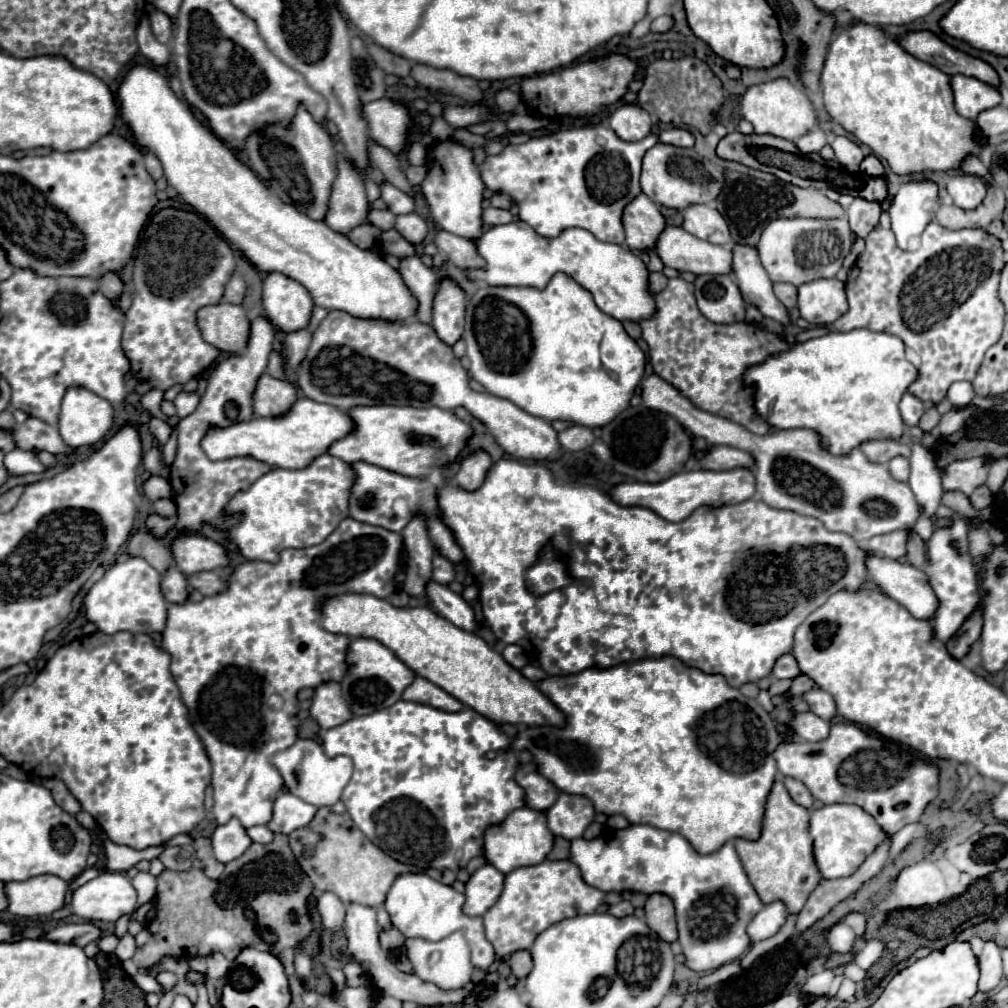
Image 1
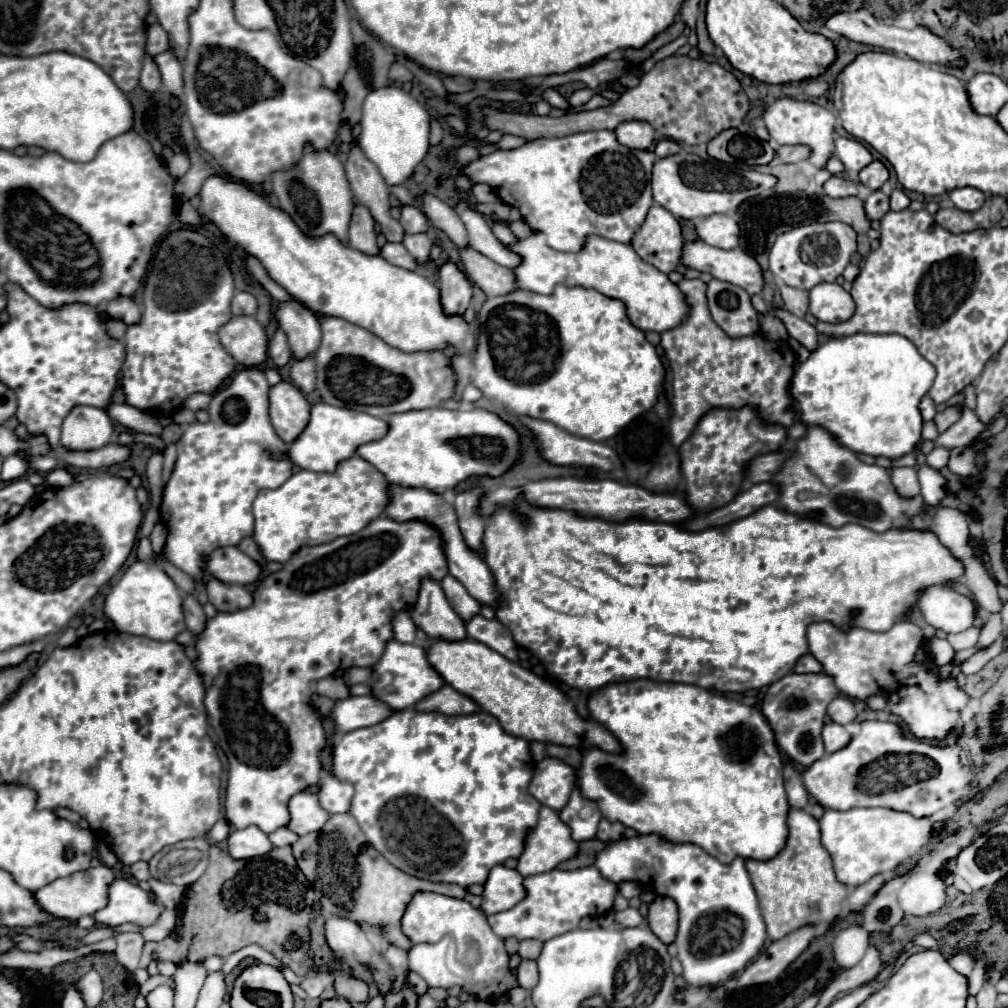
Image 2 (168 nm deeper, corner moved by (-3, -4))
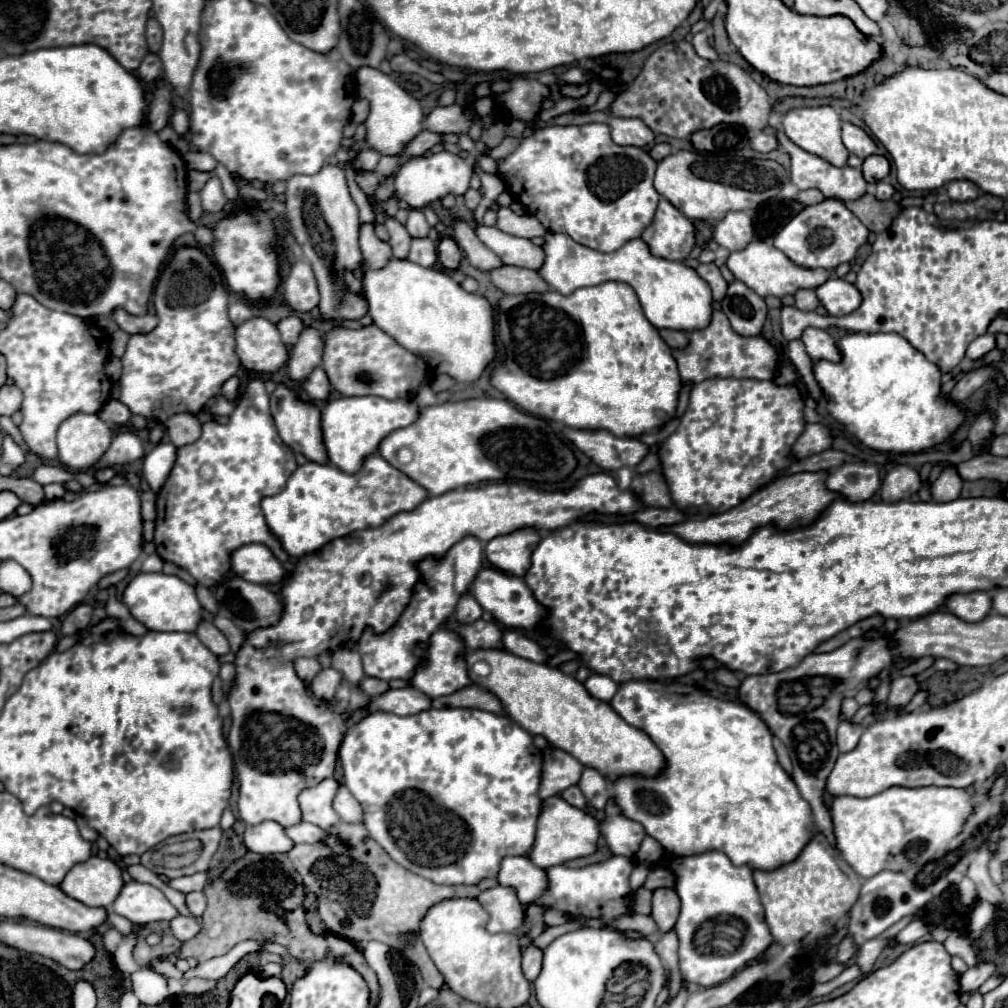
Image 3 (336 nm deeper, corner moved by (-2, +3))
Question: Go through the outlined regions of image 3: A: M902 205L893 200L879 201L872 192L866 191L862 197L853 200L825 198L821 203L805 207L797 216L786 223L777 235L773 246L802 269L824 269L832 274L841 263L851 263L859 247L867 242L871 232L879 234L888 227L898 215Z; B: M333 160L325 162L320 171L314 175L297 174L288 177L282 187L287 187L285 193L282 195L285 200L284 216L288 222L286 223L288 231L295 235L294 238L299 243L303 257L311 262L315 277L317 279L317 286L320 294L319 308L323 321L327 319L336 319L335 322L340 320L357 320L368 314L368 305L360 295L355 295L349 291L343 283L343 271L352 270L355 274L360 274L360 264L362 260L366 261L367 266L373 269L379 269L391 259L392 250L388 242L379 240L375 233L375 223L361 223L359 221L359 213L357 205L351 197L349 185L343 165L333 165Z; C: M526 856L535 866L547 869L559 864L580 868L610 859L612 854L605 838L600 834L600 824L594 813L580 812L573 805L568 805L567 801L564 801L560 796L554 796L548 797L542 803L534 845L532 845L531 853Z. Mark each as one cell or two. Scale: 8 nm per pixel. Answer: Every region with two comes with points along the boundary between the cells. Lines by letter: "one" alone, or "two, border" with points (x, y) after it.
A: two, border (842, 201), (856, 216), (869, 231)
B: two, border (362, 224), (358, 227), (357, 241), (363, 259)
C: two, border (600, 835), (592, 852), (567, 860), (564, 864)

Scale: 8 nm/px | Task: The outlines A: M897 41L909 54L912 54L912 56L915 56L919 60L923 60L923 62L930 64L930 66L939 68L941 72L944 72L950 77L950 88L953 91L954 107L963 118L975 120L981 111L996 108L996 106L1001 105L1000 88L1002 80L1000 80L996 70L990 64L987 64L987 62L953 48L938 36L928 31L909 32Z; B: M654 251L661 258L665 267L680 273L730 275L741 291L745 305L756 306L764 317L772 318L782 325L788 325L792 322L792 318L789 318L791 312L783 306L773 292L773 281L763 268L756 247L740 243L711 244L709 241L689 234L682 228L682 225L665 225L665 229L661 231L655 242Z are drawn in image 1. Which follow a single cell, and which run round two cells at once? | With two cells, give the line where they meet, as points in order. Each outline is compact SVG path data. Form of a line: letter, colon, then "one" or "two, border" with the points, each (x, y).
A: two, border (950, 77), (955, 73), (962, 73), (976, 77), (999, 89)
B: two, border (731, 245), (731, 260), (730, 274)

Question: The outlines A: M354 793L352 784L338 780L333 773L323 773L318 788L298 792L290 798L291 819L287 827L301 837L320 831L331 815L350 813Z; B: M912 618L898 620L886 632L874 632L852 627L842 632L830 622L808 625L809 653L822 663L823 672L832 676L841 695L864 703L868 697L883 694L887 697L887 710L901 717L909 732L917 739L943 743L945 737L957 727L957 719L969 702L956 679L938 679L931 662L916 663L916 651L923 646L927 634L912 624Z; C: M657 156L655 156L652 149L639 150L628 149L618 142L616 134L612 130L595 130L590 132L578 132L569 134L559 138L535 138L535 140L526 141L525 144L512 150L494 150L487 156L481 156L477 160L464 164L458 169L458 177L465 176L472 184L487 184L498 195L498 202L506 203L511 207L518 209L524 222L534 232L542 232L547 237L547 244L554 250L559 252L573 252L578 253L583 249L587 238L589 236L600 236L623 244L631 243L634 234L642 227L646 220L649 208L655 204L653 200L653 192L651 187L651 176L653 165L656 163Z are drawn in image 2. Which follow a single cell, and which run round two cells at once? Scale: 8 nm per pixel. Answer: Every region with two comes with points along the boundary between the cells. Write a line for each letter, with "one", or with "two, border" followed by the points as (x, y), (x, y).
A: two, border (316, 789), (319, 803), (331, 814)
B: one
C: one

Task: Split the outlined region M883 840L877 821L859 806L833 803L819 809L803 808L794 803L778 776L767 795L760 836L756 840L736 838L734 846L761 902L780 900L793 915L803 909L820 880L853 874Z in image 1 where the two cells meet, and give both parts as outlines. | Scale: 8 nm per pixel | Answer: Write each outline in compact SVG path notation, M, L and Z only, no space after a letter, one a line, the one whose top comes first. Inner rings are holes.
M778 776L767 795L760 836L756 840L734 839L735 851L761 902L770 904L780 900L787 905L791 915L803 909L809 895L822 880L813 856L813 838L809 835L810 811L794 803L783 778Z
M833 803L812 809L808 829L813 838L815 865L822 879L844 878L853 874L884 840L884 832L877 821L854 804Z

